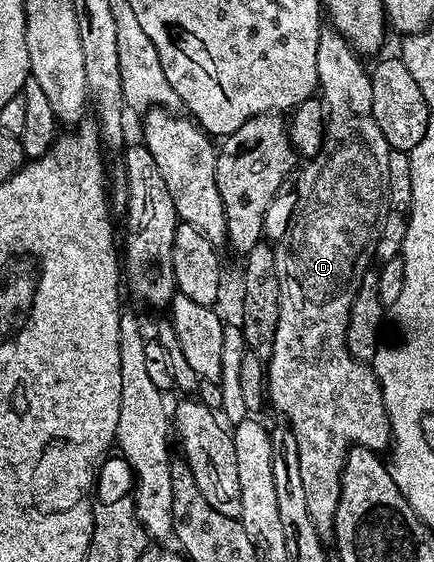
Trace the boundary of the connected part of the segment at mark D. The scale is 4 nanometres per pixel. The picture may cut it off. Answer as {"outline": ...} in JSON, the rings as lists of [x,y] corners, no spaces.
{"outline":[[[332,28],[322,29],[319,36],[319,52],[315,56],[317,65],[317,90],[319,97],[325,107],[325,140],[323,149],[316,156],[308,159],[300,167],[297,177],[297,203],[295,204],[294,214],[287,224],[287,230],[281,239],[273,246],[275,256],[275,272],[279,276],[279,328],[275,328],[275,344],[271,356],[267,359],[267,398],[279,413],[282,414],[290,432],[295,436],[295,448],[299,448],[299,473],[303,480],[303,489],[307,491],[307,512],[311,512],[311,520],[315,528],[321,533],[322,539],[329,540],[333,535],[333,521],[339,508],[339,496],[341,495],[341,473],[345,467],[345,458],[349,455],[350,449],[354,446],[362,446],[368,450],[378,452],[388,451],[391,446],[391,427],[387,408],[383,404],[383,392],[381,391],[381,381],[373,373],[373,367],[369,364],[362,364],[357,359],[352,358],[349,349],[345,346],[345,333],[349,323],[349,313],[351,304],[355,300],[357,290],[361,287],[362,278],[366,277],[369,266],[369,257],[372,259],[375,254],[375,244],[381,235],[381,219],[385,216],[387,209],[387,195],[389,193],[389,145],[379,132],[379,124],[375,124],[375,116],[371,112],[371,74],[363,63],[362,55],[349,47],[349,41],[340,34],[338,30]]]}

